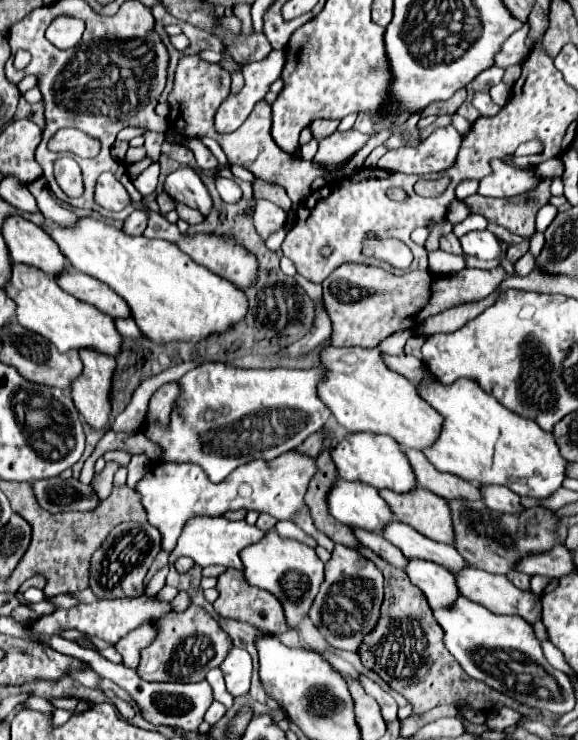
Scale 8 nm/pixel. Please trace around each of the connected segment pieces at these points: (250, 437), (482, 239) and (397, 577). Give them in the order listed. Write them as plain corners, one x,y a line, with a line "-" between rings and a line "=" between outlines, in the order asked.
203,363
187,371
179,381
179,401
167,425
149,421
143,429
145,437
161,447
155,463
193,463
199,465
211,483
221,483
239,465
251,459
275,459
297,445
311,433
319,431
329,419
327,407
315,397
315,385
323,377
323,369
243,369
227,363
=
489,231
467,233
465,237
461,237
461,245
463,245
463,253
465,255
473,255
473,257
485,259
485,261
497,259
499,265
507,271
507,275
515,275
513,263
501,251
501,243
499,243
499,239
493,233
489,233
=
363,545
359,547
359,553
371,559
385,577
385,601
381,607
379,627
367,635
359,649
363,665
373,669
387,685
391,685
391,689
401,693
413,705
415,715
423,715
443,703
455,705
459,701
467,701
471,707
479,707
481,711
505,705
507,697
503,693
467,677
455,657
447,653
443,647
443,629
435,623
423,591
411,585
405,571
391,567
385,559

